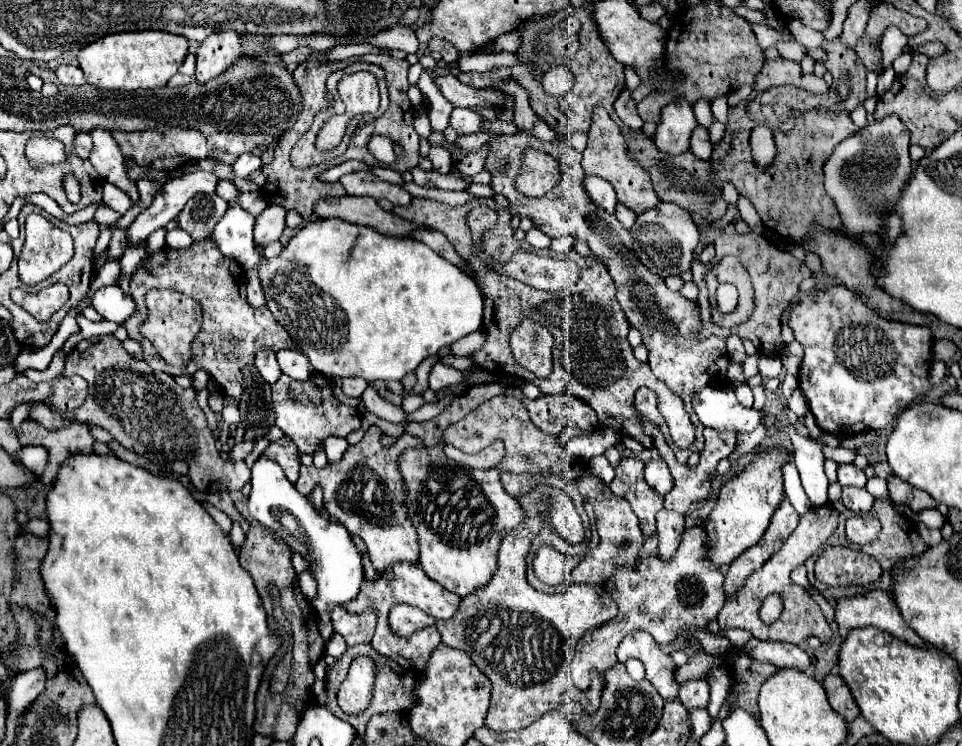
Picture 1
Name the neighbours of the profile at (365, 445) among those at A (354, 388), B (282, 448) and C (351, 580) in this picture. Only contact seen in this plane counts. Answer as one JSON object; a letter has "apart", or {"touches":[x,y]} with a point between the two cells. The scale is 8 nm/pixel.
{"A":"apart","B":{"touches":[299,474]},"C":{"touches":[298,491]}}

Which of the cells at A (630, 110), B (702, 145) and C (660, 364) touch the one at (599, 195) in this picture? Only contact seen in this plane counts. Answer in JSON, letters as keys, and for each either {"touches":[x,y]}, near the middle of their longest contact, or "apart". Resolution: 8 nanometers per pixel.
{"A":"apart","B":"apart","C":{"touches":[593,203]}}

